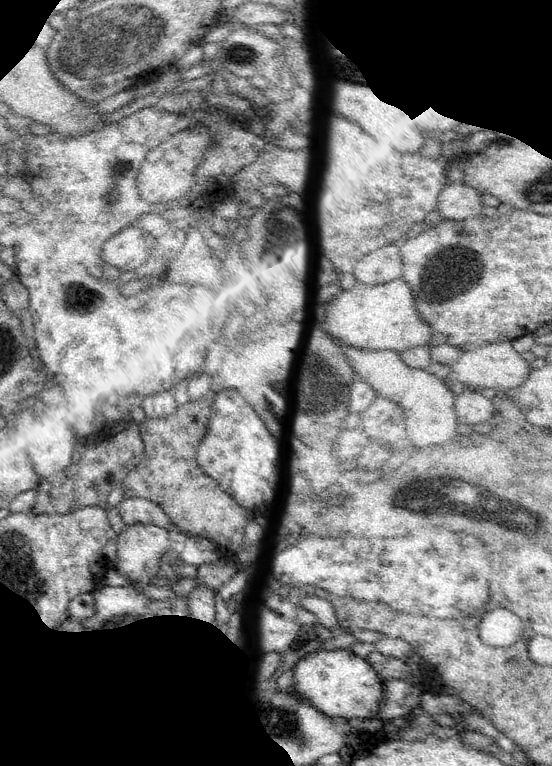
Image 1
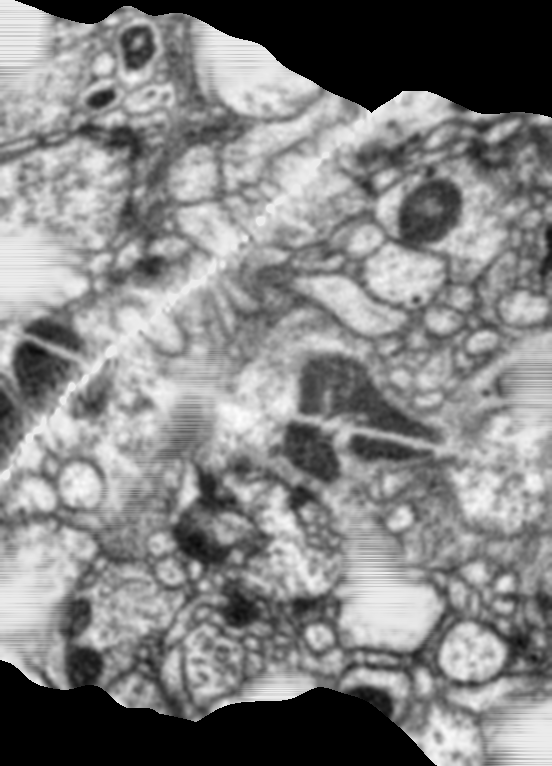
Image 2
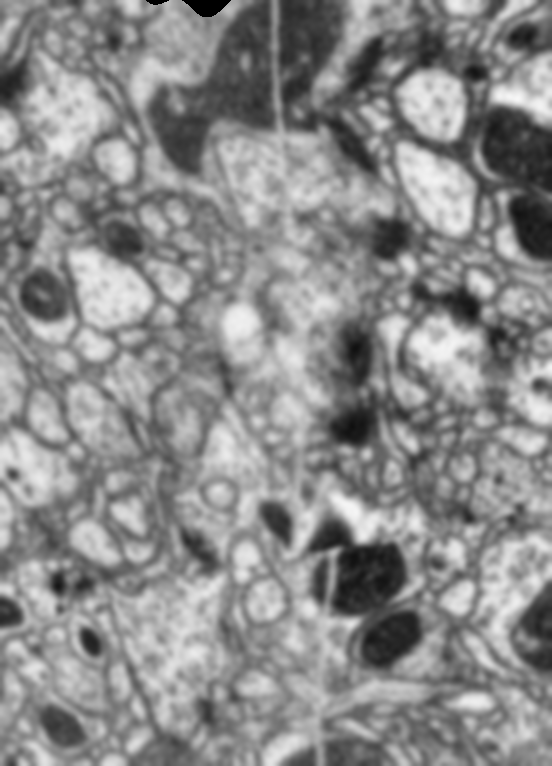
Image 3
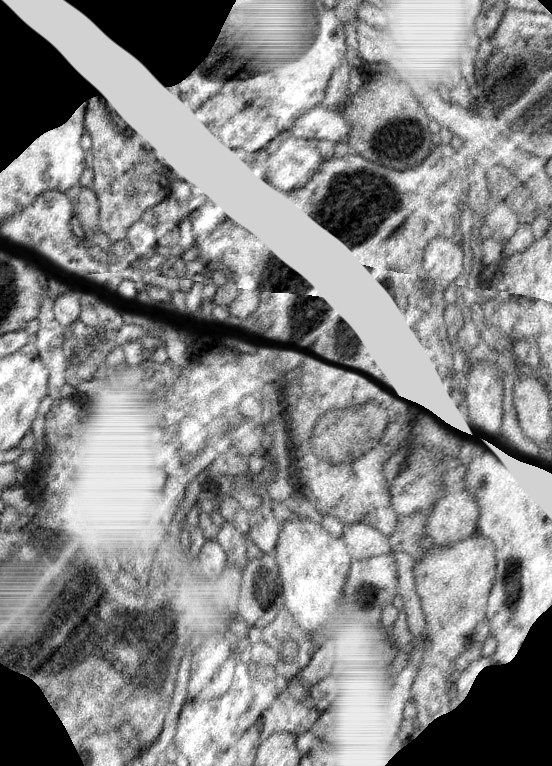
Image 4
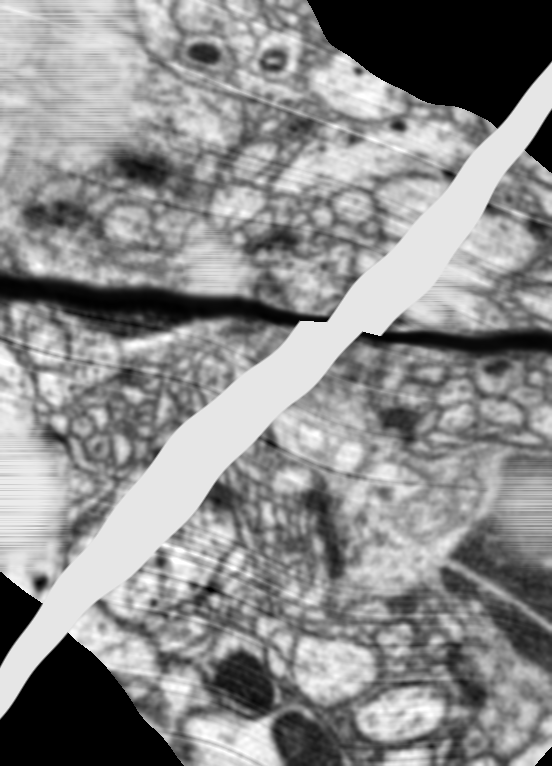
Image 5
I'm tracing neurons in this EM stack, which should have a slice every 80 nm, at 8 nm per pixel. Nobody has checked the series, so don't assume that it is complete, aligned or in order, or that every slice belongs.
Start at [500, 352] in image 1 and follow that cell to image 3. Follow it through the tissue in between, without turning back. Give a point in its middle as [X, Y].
[114, 158]

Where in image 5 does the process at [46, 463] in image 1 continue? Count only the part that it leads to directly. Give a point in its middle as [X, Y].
[45, 348]

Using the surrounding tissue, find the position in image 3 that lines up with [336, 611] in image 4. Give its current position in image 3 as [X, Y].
[51, 270]

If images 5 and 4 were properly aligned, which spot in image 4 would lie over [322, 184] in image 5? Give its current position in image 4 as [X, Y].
[484, 472]

